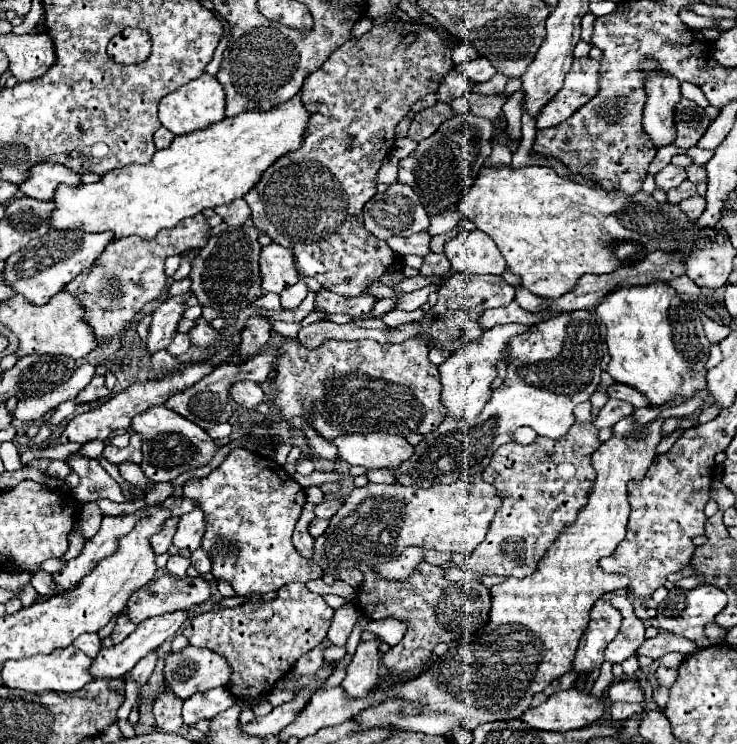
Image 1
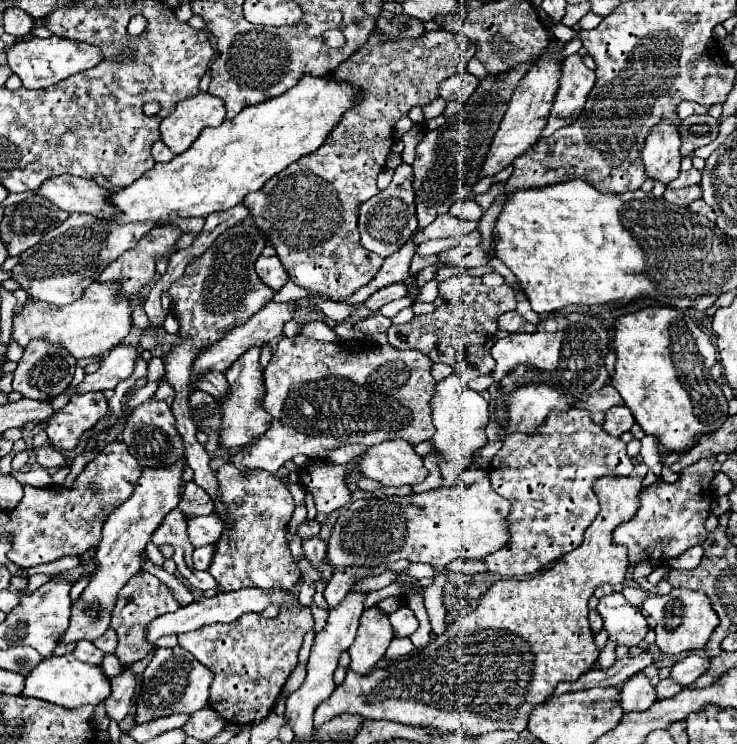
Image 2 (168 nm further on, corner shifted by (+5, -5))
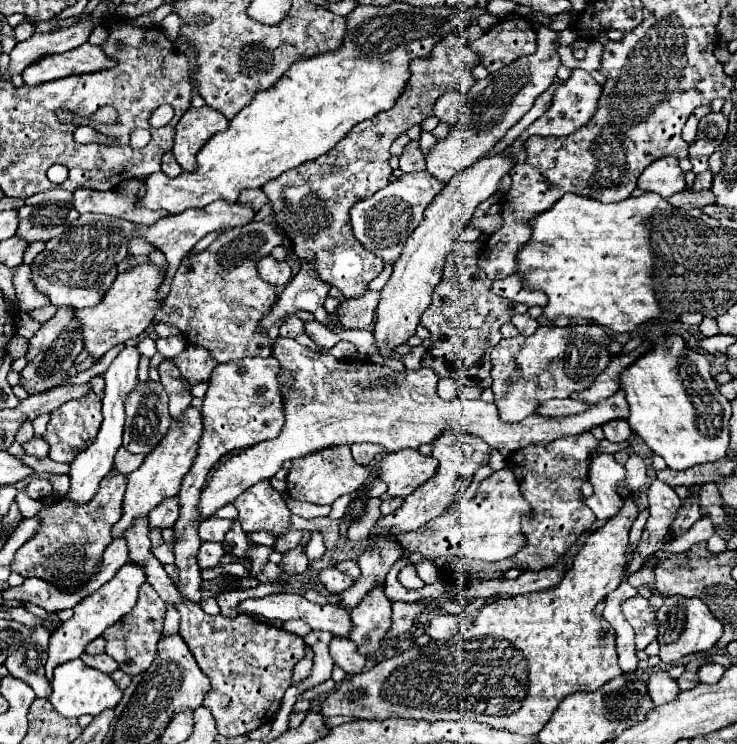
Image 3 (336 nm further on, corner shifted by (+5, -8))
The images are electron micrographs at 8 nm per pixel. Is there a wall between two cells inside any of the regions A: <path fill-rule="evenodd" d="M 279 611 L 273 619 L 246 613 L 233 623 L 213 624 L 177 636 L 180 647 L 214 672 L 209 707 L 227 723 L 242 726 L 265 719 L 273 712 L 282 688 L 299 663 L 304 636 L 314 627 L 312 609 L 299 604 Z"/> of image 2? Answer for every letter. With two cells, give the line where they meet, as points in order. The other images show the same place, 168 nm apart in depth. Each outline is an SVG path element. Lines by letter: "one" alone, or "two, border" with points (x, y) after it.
A: one

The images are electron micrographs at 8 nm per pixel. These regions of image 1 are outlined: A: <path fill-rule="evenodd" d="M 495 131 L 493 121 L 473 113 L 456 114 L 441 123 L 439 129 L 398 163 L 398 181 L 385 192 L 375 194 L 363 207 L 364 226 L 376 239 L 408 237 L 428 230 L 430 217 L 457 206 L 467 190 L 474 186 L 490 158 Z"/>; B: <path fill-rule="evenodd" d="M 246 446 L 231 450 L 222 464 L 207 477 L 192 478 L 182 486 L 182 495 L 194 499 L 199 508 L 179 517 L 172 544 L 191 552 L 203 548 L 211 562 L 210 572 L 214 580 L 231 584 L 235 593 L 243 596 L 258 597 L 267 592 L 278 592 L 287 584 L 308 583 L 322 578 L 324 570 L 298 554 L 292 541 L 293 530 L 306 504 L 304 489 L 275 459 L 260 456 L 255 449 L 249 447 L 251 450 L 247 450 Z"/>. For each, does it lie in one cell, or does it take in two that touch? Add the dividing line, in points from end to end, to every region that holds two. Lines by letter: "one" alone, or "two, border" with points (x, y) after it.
A: two, border (397, 181), (407, 183), (410, 186), (429, 217)
B: two, border (199, 507), (204, 513), (205, 520), (200, 547)

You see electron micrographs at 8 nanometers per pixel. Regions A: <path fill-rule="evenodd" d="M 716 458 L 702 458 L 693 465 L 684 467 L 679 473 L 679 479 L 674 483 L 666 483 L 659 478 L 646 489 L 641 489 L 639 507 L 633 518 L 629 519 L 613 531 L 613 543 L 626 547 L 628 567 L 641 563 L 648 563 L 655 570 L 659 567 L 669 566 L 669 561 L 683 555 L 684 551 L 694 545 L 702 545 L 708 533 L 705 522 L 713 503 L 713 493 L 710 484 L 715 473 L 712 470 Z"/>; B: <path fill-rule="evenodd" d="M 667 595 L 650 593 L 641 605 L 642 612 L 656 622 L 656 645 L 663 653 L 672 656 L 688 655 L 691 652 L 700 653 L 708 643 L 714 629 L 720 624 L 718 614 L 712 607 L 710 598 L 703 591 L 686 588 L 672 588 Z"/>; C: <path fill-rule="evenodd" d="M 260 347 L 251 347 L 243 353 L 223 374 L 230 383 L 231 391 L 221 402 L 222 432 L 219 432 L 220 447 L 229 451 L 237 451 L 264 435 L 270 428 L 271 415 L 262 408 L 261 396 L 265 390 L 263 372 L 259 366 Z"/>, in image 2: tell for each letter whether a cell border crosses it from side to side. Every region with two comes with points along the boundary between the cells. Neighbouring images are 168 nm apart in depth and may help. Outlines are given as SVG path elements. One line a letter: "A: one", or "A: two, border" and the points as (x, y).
A: one
B: one
C: one

